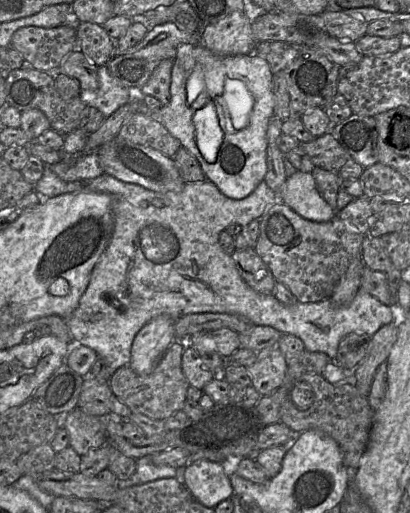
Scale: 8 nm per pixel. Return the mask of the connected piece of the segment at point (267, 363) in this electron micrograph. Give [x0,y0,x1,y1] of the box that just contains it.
[247,345,287,397]

